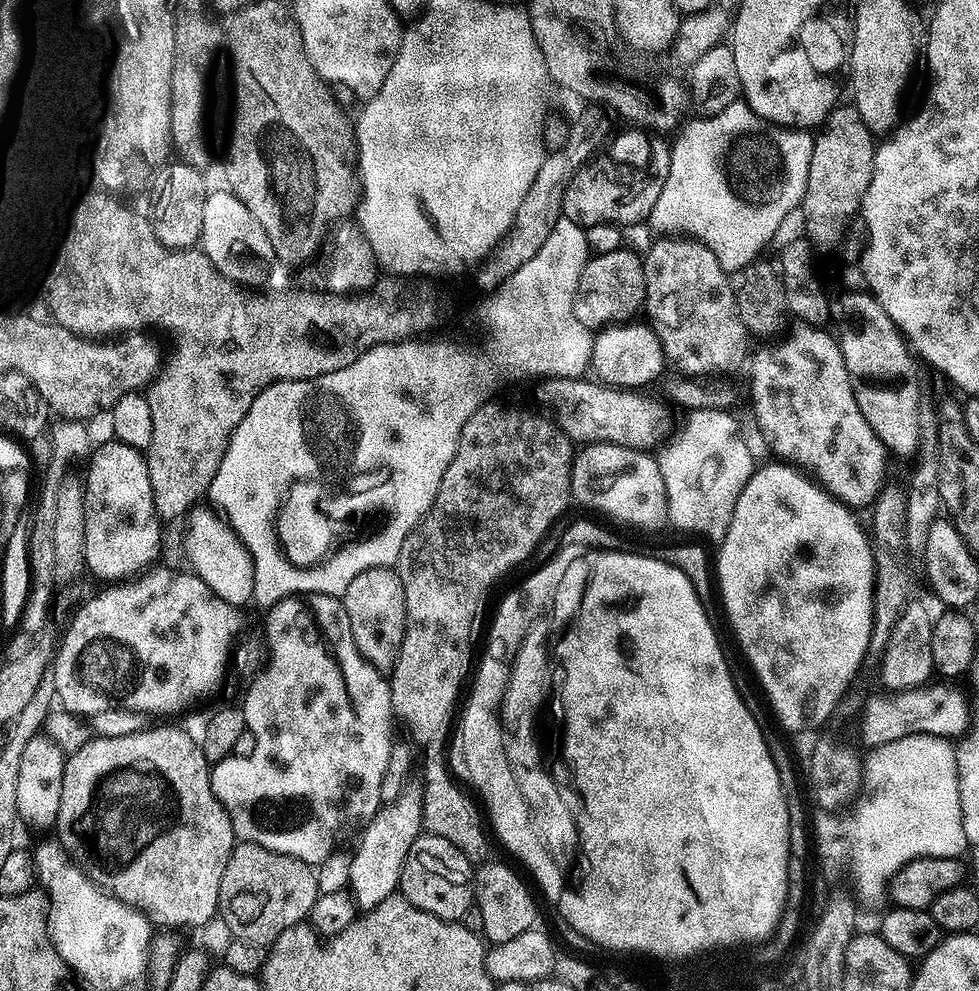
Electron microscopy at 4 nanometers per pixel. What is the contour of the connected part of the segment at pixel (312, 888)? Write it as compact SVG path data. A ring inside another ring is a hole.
M237 843L226 862L220 887L219 919L224 919L228 936L261 946L271 946L290 926L307 921L320 895L313 865L290 854L266 850L261 844Z

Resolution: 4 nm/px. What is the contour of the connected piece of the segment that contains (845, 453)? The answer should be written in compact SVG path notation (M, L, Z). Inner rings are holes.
M796 322L780 344L751 353L752 412L773 457L795 461L849 508L867 509L886 478L886 449L858 410L839 340L824 330Z

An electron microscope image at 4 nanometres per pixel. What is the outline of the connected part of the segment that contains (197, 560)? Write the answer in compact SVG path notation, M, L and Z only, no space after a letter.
M213 511L200 512L192 520L192 529L188 532L188 556L192 559L191 567L196 575L222 598L237 606L249 603L254 594L254 564L246 546L236 532Z

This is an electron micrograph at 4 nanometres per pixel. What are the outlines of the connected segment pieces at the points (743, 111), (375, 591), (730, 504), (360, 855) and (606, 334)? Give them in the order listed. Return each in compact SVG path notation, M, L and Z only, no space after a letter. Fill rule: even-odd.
M736 99L732 104L726 105L724 109L718 110L712 115L705 115L704 120L692 120L685 126L680 137L670 144L670 166L666 174L666 182L662 186L662 194L658 194L658 202L654 202L654 210L650 217L650 224L657 228L660 234L689 234L697 240L703 241L708 248L714 250L718 262L729 274L739 273L747 264L757 259L760 252L776 236L776 231L784 224L784 219L792 211L799 209L804 203L806 184L810 174L810 158L812 157L812 142L814 139L811 131L802 128L793 128L782 124L774 124L772 121L759 116L757 112L743 99Z
M395 567L362 570L362 574L358 574L358 578L354 578L354 582L350 582L350 586L346 586L342 603L346 610L346 618L350 618L350 634L354 634L354 642L361 654L375 668L381 670L391 669L400 653L404 627L406 626L406 594L402 590L402 578L397 574Z
M693 408L687 413L684 425L655 453L662 472L662 482L666 486L668 503L668 524L681 528L684 532L697 532L709 536L713 542L723 540L726 530L730 530L730 518L734 518L734 506L738 506L738 494L746 486L754 471L754 459L747 448L747 439L740 437L740 424L728 410Z
M405 790L393 804L385 804L362 830L360 849L351 853L347 887L357 909L367 910L378 906L400 887L402 866L410 846L422 835L424 819L419 791ZM364 836L364 837L363 837Z
M636 323L609 324L595 333L590 368L593 373L596 371L595 379L599 383L618 389L640 390L643 384L659 381L665 375L666 361L660 339L647 323Z

